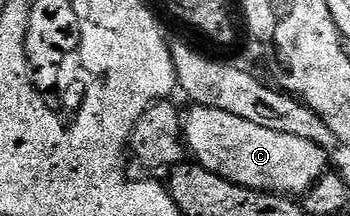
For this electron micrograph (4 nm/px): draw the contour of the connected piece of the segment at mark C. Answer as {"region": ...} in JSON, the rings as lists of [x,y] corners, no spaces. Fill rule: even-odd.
{"region":[[[200,104],[182,113],[181,139],[186,151],[195,155],[194,163],[198,167],[246,188],[282,192],[292,198],[308,193],[322,179],[329,164],[329,153],[317,142],[297,138],[294,134],[281,134],[277,130],[265,130],[265,126],[237,118],[237,114]]]}

